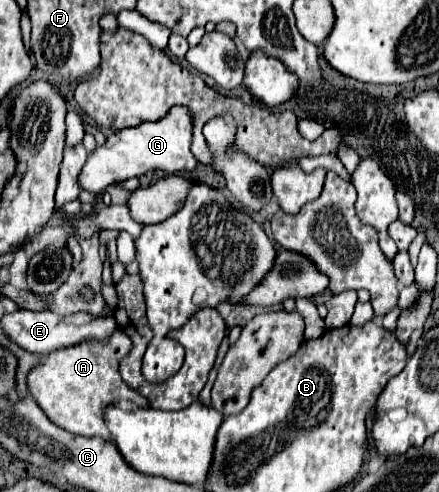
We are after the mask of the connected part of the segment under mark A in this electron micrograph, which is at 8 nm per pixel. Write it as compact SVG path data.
M114 331L110 341L82 341L78 345L56 349L28 373L28 389L54 425L74 435L100 435L110 439L102 419L102 409L106 405L118 399L128 399L140 407L148 407L146 397L134 393L118 373L118 361L130 351L130 347L128 335L124 331Z

